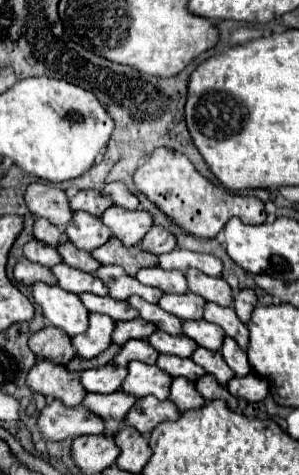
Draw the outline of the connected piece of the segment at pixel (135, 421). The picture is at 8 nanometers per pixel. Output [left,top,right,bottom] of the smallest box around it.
[117,397,179,435]

